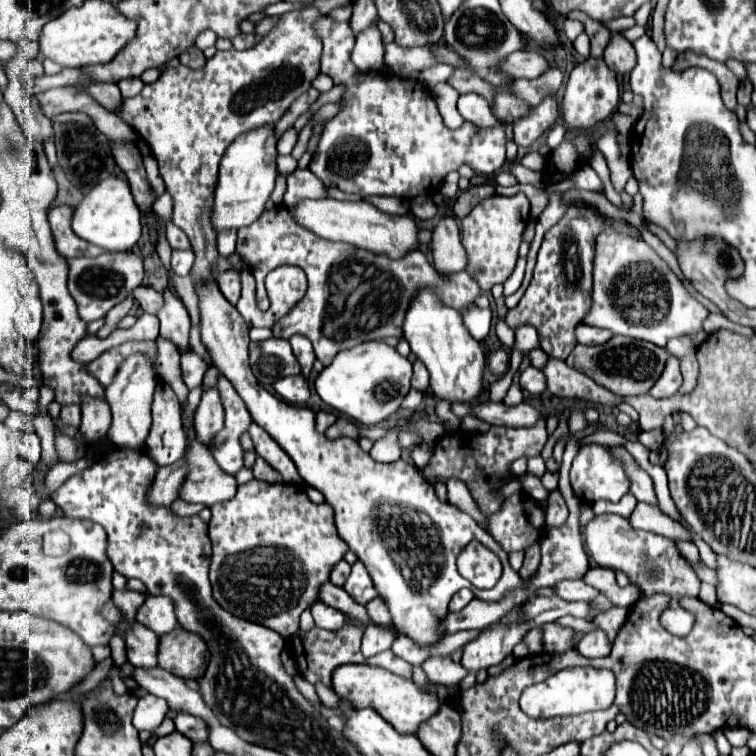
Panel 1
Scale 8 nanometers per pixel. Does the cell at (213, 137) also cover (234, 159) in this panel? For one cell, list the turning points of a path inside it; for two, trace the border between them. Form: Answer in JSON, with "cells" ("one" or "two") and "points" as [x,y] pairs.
{"cells":"two","points":[[211,209],[215,184],[218,182],[219,164],[225,155],[226,149],[241,134],[246,134],[249,130],[275,125]]}

